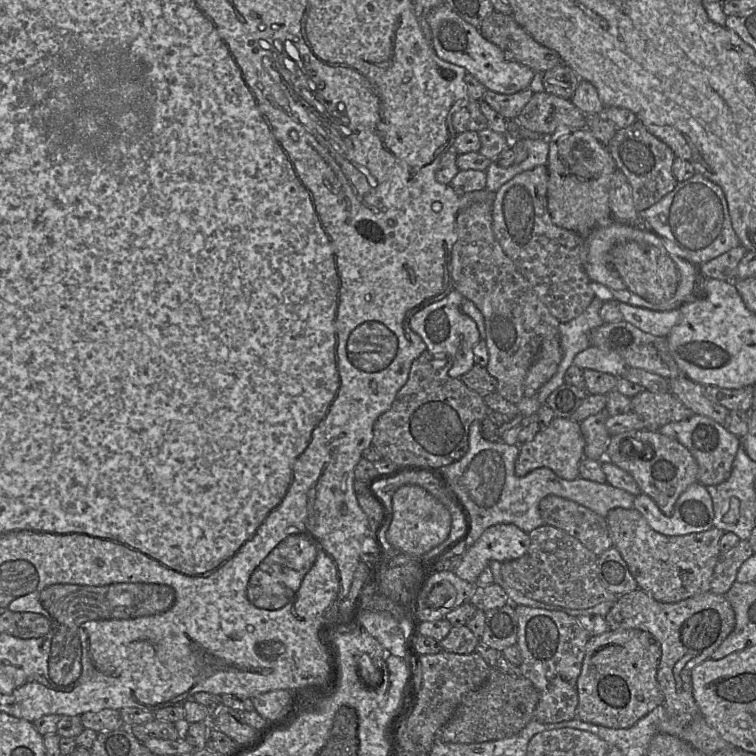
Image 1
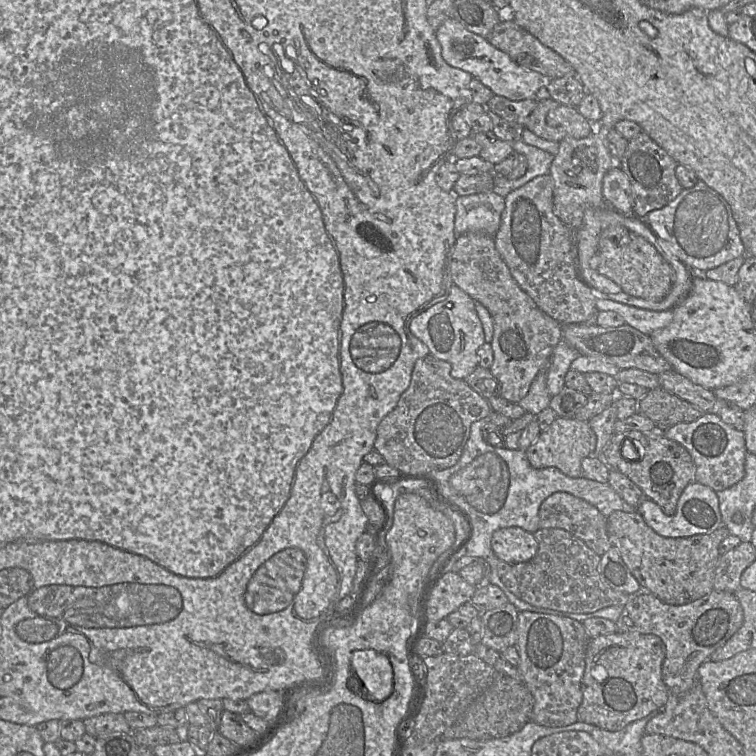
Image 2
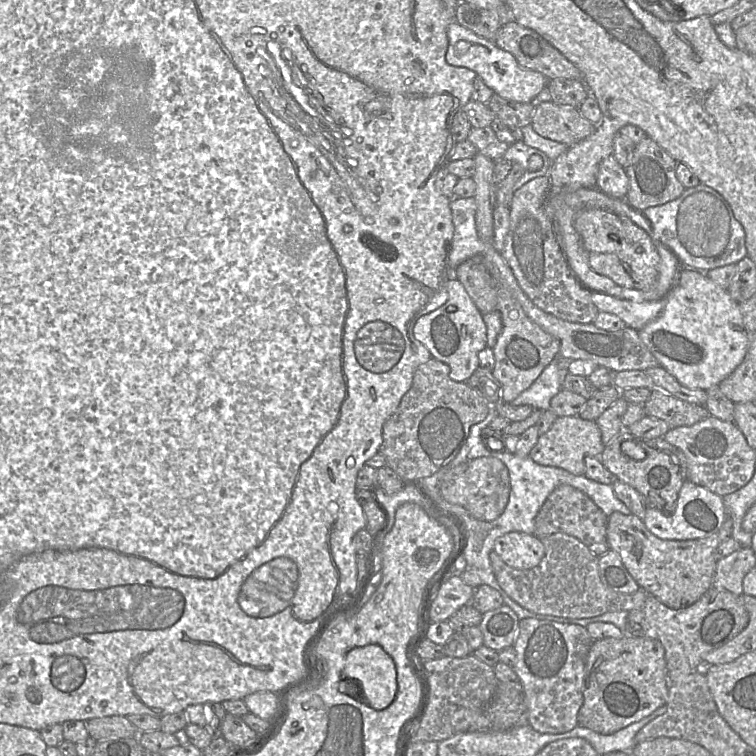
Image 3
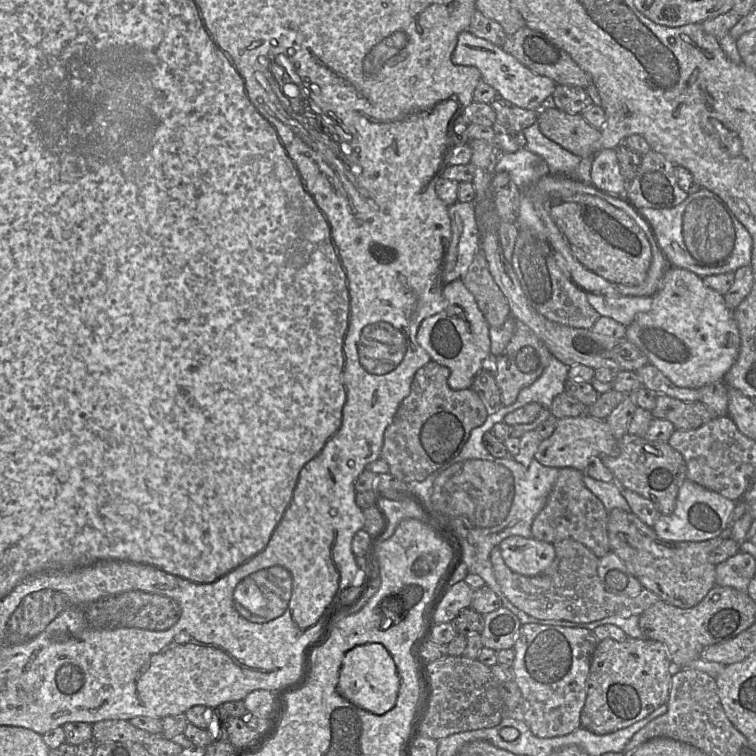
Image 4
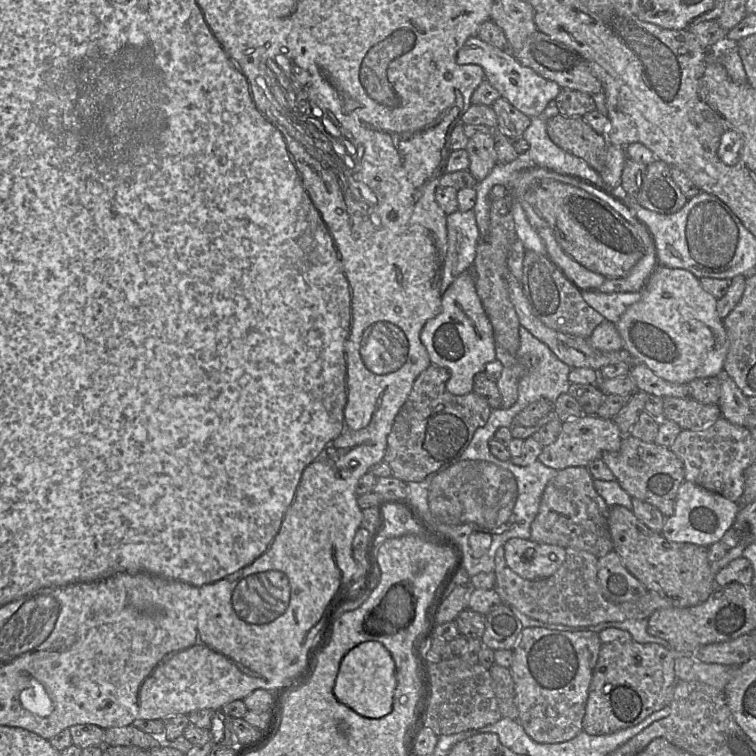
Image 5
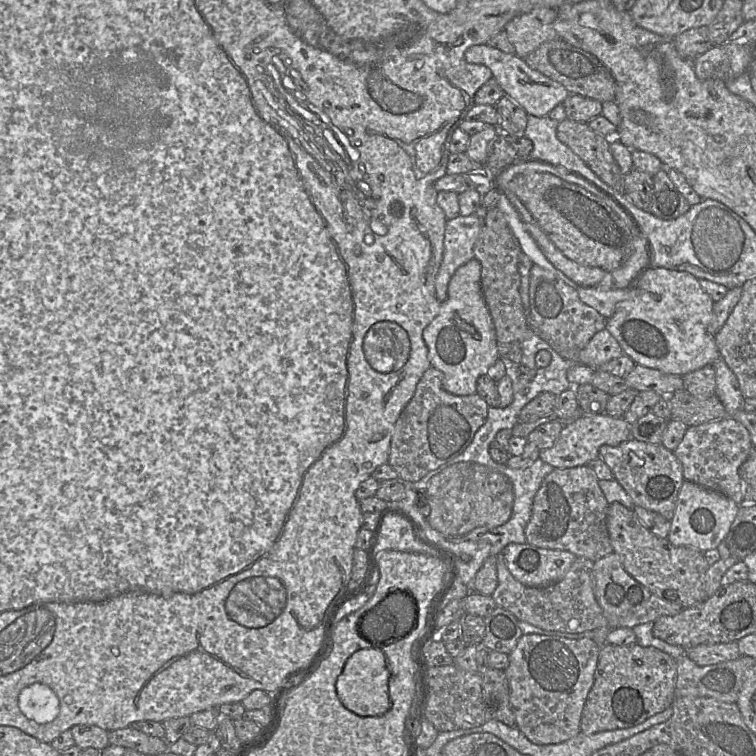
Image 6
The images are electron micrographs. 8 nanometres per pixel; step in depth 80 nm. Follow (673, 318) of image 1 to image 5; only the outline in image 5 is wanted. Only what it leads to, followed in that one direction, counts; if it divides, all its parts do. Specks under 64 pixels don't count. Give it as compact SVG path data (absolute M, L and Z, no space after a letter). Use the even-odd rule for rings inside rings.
M582 291L585 302L599 312L606 320L617 323L627 308L641 298L641 293L603 293Z

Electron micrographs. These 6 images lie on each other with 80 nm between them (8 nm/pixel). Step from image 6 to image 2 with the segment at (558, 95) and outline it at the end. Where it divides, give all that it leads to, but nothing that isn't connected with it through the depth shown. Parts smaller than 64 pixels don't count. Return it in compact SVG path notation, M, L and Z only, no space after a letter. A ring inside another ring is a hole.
M447 18L436 30L443 59L452 67L470 73L488 87L493 94L513 101L535 98L546 79L536 71L527 70L513 61L505 52L494 47L485 38L467 30L455 19Z

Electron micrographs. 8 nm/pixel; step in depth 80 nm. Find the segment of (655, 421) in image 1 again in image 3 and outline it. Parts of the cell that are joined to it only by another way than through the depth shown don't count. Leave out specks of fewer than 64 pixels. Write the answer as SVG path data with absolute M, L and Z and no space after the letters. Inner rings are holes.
M660 389L650 390L650 397L643 404L646 415L665 421L670 429L694 425L710 415L703 405L688 403Z

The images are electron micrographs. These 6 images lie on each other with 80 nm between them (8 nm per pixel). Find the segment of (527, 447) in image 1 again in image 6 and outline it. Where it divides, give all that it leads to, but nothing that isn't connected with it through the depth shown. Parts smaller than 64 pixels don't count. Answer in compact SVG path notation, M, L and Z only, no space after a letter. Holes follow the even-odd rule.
M607 414L582 415L570 424L564 425L554 446L541 450L539 458L555 468L585 466L599 458L601 446L618 446L631 438L631 425L623 417L611 417Z

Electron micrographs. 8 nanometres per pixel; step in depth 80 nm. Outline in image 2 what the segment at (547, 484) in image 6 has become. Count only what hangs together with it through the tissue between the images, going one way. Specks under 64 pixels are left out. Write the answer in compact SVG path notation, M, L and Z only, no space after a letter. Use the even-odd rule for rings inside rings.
M555 492L542 502L539 509L539 527L566 530L581 539L599 556L612 547L608 536L607 517L589 502L567 492Z

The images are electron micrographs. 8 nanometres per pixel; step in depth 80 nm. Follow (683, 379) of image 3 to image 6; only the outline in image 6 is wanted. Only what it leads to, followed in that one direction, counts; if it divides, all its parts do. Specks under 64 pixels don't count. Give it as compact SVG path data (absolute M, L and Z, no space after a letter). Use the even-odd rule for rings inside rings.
M647 267L627 287L627 298L617 303L614 314L607 319L606 329L620 344L623 354L636 364L667 374L683 376L713 363L720 357L715 335L708 332L714 301L701 287L698 279L686 271L663 267Z

